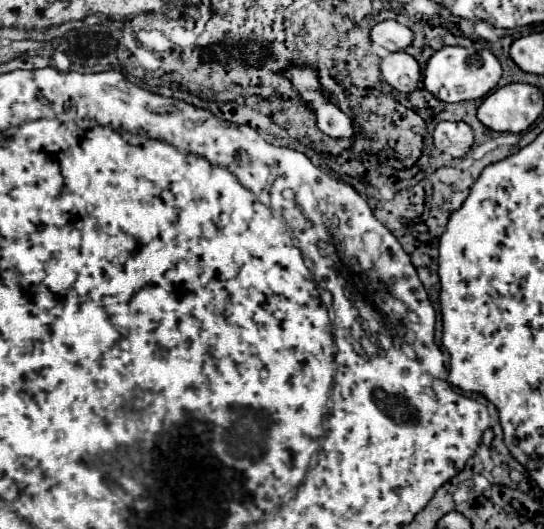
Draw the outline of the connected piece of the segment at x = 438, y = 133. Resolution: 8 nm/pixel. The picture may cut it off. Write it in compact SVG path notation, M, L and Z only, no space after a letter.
M441 121L433 131L433 143L451 157L465 157L473 145L473 131L463 121Z

